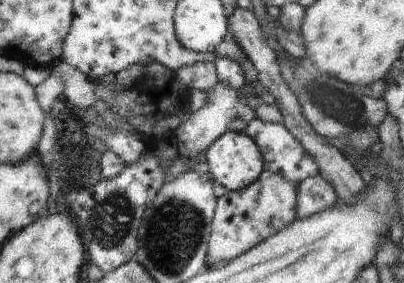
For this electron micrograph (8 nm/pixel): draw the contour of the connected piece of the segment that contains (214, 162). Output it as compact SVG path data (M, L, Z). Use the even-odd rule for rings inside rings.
M226 132L207 149L208 173L212 176L217 188L227 188L237 192L257 181L264 171L264 157L261 156L255 141L246 134Z

